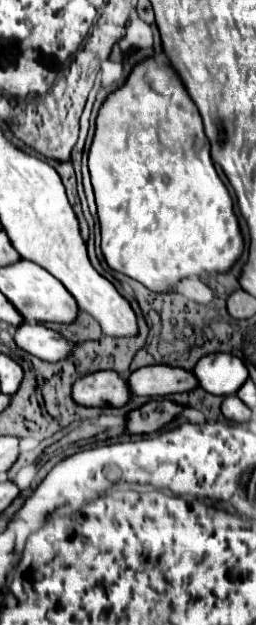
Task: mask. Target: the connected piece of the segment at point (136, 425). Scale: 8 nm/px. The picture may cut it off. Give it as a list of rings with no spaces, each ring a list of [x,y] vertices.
[[[152,399],[142,409],[132,411],[128,415],[126,433],[140,433],[140,435],[156,433],[164,425],[172,423],[182,411],[184,411],[184,407],[170,399],[158,399],[158,401]]]

